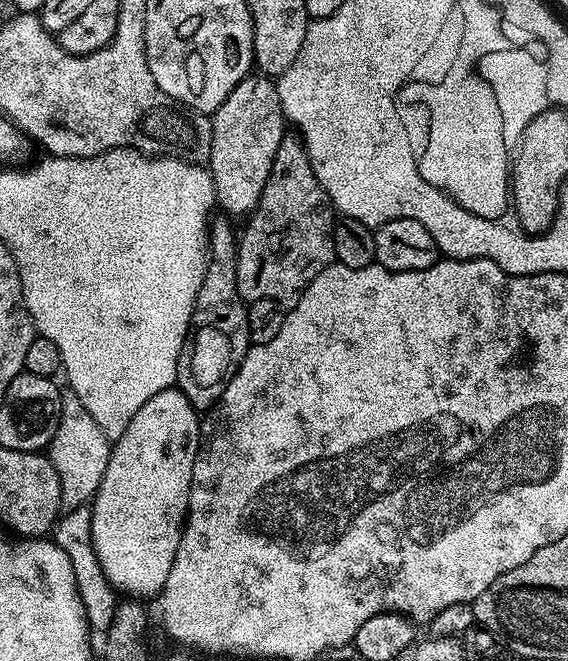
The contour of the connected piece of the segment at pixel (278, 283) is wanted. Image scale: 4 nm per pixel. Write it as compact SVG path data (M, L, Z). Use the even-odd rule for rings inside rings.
M285 134L282 142L278 142L278 150L274 158L274 166L270 166L270 178L266 178L266 186L260 195L260 201L257 202L256 208L247 217L248 225L241 231L238 236L238 247L236 249L236 265L238 266L238 294L245 300L251 302L253 300L274 300L277 302L295 301L300 293L306 290L308 283L313 280L323 268L327 268L329 264L336 259L334 254L334 238L332 237L332 225L334 223L334 209L332 203L328 200L326 190L322 190L322 186L318 182L318 178L314 174L314 170L310 166L310 158L304 149L304 141L296 134Z

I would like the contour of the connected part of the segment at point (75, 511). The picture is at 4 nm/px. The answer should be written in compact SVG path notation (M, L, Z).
M91 507L67 509L56 521L54 539L59 548L66 550L66 558L70 558L70 566L74 570L74 582L78 594L82 598L82 606L88 619L89 629L93 633L105 634L110 630L111 623L114 621L118 596L111 582L106 578L106 574L98 562L98 554L94 550Z

